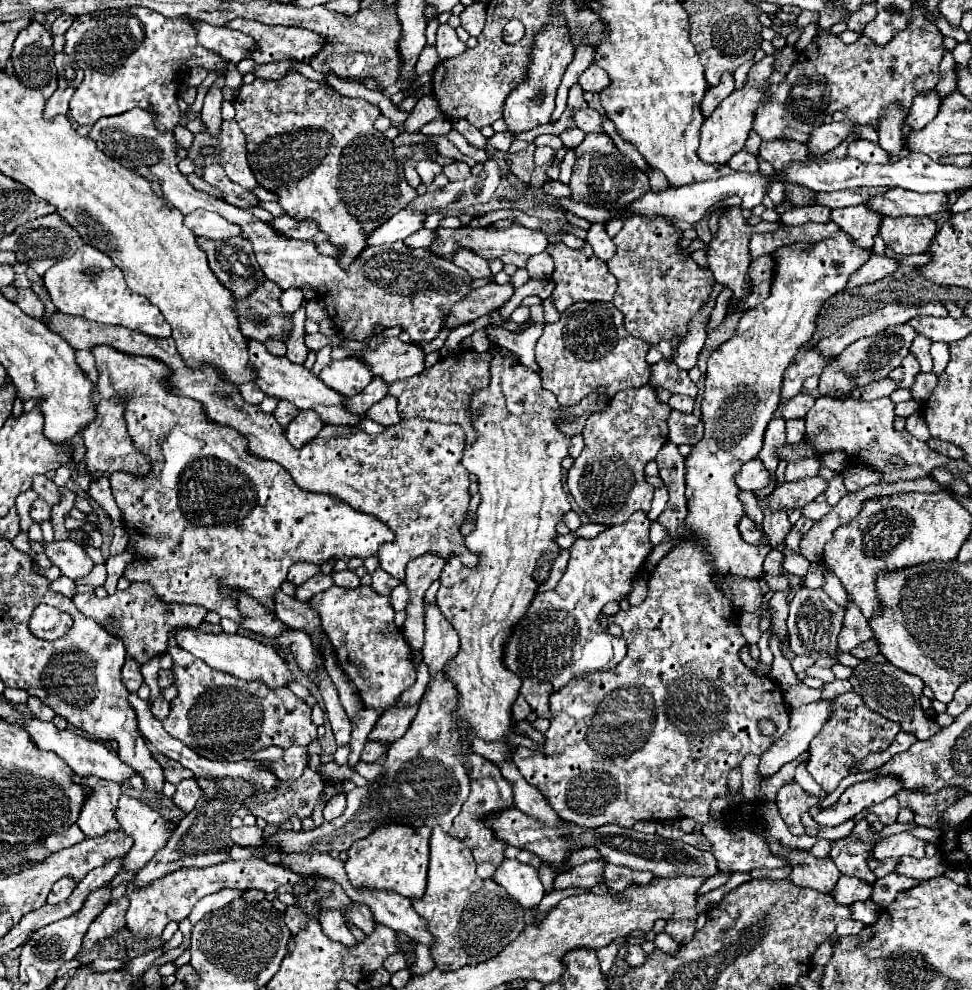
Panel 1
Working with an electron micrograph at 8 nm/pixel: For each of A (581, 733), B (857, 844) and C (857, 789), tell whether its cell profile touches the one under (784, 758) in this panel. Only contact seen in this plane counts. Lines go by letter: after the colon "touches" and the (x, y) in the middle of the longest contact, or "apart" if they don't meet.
A: touches (780, 736)
B: apart
C: apart

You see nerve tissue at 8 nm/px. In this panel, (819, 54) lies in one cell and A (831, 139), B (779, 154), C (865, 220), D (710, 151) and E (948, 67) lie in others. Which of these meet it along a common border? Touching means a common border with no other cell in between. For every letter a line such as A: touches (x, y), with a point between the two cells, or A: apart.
A: touches (814, 129)
B: touches (784, 138)
C: apart
D: touches (756, 109)
E: touches (939, 69)

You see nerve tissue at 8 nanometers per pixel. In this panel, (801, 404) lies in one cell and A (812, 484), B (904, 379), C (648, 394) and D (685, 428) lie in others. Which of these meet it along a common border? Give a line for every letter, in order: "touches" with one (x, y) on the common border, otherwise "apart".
A: apart
B: apart
C: apart
D: apart

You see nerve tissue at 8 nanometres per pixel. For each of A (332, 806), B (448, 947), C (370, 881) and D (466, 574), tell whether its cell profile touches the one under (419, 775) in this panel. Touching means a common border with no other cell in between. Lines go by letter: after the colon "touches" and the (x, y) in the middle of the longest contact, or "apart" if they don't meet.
A: touches (341, 813)
B: touches (441, 828)
C: touches (388, 823)
D: touches (450, 661)

